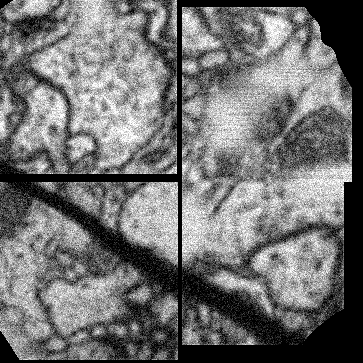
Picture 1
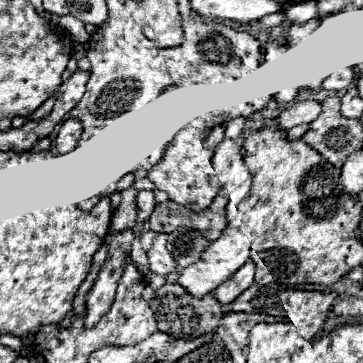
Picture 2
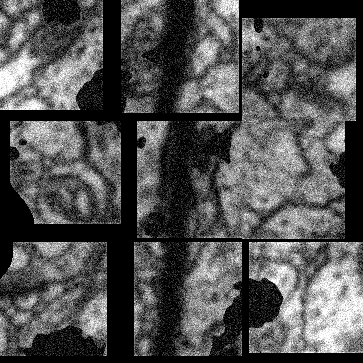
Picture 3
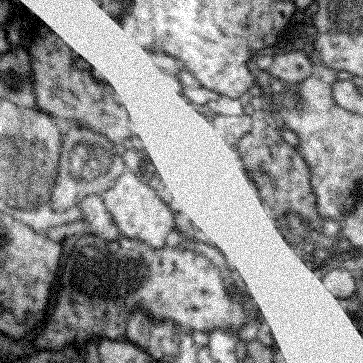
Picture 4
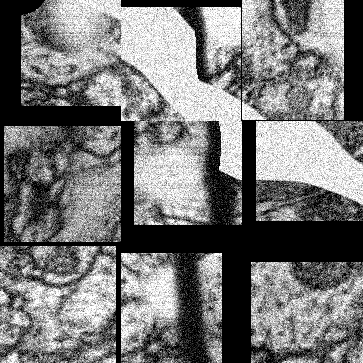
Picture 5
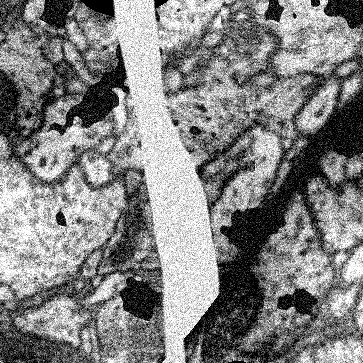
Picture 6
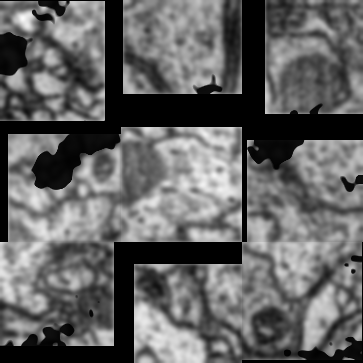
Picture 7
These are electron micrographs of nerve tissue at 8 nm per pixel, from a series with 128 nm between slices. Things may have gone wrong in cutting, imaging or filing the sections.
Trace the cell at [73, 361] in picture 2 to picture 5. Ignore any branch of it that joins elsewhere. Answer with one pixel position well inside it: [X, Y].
[262, 53]

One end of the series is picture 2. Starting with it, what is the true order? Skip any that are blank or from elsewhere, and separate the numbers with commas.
2, 7, 4, 5, 6, 1, 3

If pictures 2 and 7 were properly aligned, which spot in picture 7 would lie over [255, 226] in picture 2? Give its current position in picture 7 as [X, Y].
[173, 158]

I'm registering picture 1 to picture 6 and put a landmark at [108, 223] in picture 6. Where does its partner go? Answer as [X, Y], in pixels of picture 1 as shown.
[140, 135]

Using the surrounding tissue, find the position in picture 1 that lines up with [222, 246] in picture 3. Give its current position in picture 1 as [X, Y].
[84, 198]

